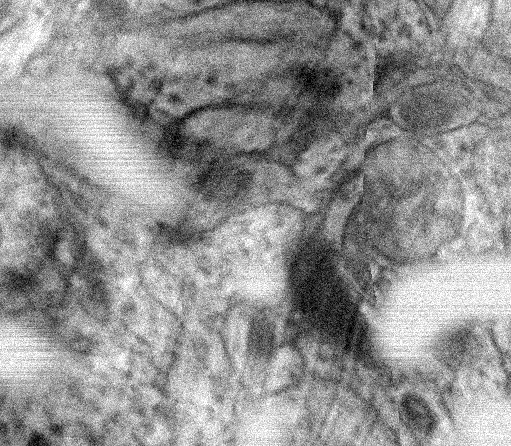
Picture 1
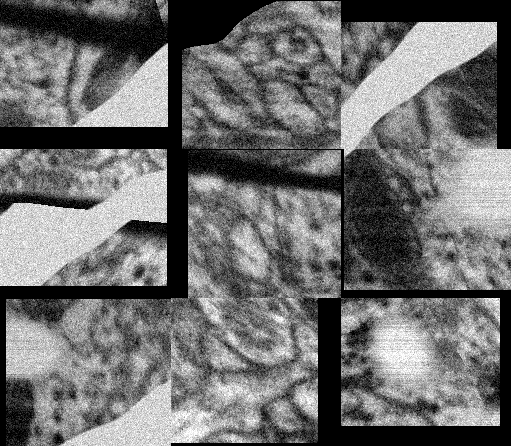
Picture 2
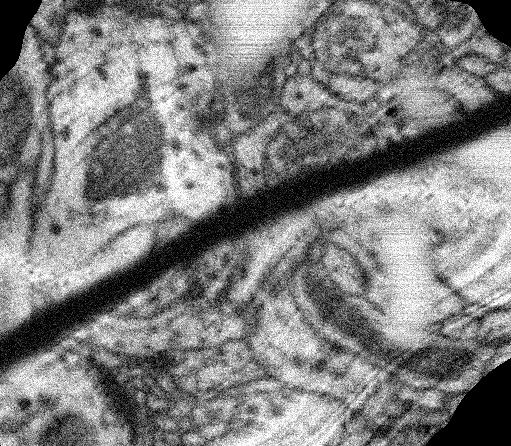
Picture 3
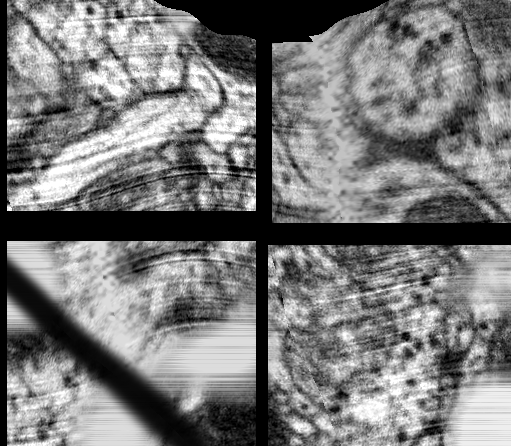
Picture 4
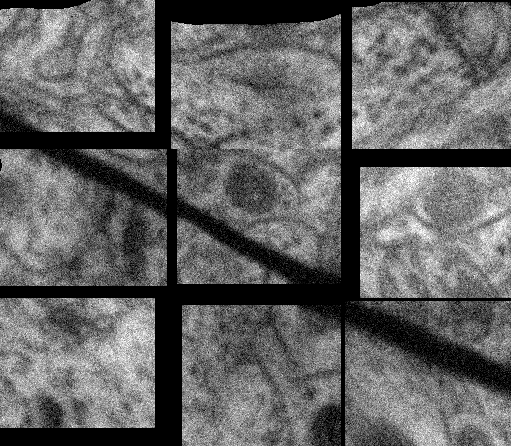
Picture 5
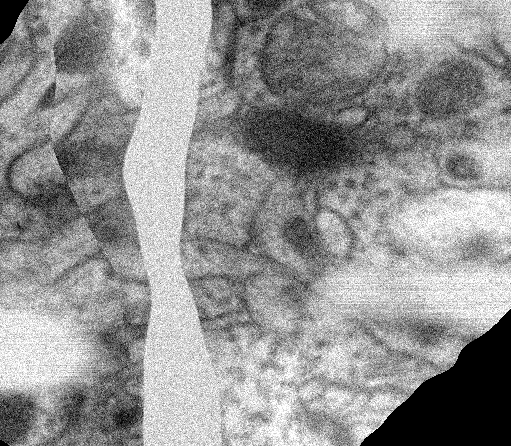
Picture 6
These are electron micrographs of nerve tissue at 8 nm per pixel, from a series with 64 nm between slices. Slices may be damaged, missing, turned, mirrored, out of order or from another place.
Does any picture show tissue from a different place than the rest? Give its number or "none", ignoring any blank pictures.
none

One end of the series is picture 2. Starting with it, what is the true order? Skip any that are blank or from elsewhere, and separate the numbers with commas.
2, 4, 5, 1, 6, 3

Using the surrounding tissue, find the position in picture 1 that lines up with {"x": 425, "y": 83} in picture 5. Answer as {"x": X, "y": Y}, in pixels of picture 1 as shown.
{"x": 392, "y": 21}

